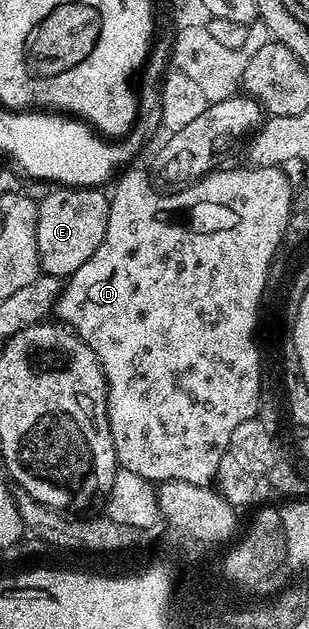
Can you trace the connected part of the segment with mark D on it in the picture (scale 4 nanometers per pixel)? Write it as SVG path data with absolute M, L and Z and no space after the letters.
M246 166L212 170L210 175L203 176L196 183L166 193L157 190L146 170L124 170L114 180L115 192L109 195L109 225L101 245L97 245L93 257L89 257L89 261L85 261L85 265L81 265L81 269L74 271L62 284L59 302L53 310L66 326L83 338L85 345L89 345L103 370L107 382L107 420L120 468L137 473L137 477L145 477L155 485L169 481L189 481L202 487L214 484L217 465L221 465L221 457L231 445L232 428L255 410L256 358L249 338L267 261L283 230L284 219L289 217L287 193L291 179L283 176L279 167Z

